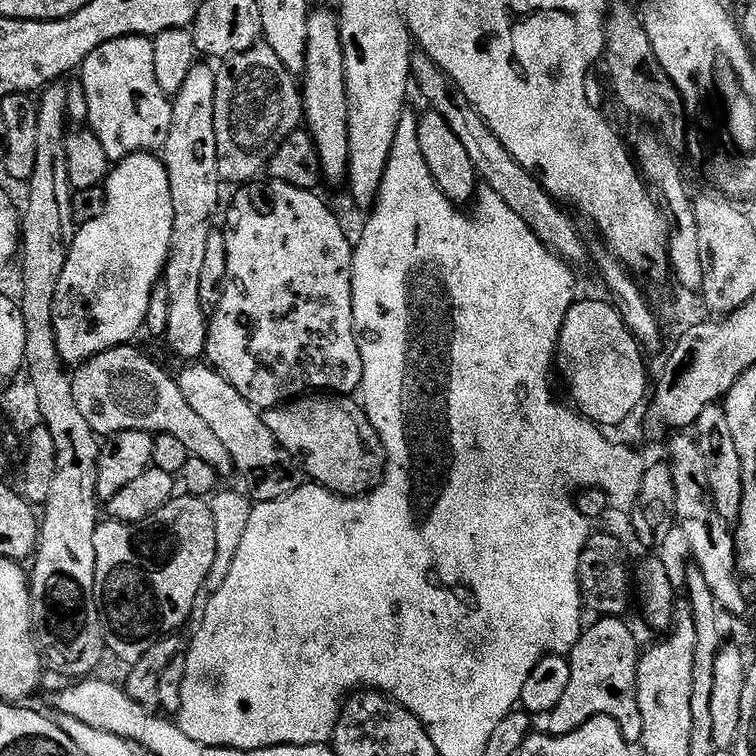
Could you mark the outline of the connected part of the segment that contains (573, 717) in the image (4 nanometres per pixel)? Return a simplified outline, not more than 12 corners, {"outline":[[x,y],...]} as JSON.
{"outline":[[624,618],[585,627],[570,686],[546,717],[565,736],[595,716],[642,738],[641,649]]}

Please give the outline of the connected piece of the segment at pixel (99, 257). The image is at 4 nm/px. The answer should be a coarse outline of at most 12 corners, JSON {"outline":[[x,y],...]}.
{"outline":[[164,161],[109,171],[54,294],[65,365],[131,345],[164,275]]}

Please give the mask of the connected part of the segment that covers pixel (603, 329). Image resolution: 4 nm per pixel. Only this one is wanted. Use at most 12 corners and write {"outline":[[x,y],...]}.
{"outline":[[580,298],[554,364],[601,429],[650,392],[646,356],[616,305]]}

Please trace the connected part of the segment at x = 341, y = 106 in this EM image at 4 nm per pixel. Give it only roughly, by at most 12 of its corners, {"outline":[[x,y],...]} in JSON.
{"outline":[[313,11],[302,99],[321,177],[348,179],[340,21]]}

